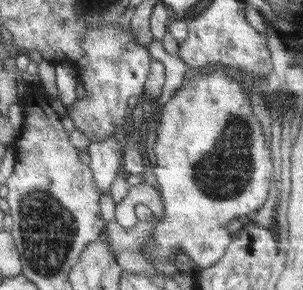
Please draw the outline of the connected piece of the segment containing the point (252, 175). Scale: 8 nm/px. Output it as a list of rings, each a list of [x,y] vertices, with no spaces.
[[[227,70],[199,74],[191,82],[182,84],[163,108],[155,143],[155,174],[161,187],[165,219],[162,222],[153,219],[156,223],[154,241],[146,241],[142,247],[148,247],[155,257],[153,265],[161,259],[173,259],[181,248],[201,269],[213,267],[233,243],[234,233],[227,229],[227,225],[235,219],[250,221],[269,197],[273,175],[271,153],[245,86],[235,81]]]

